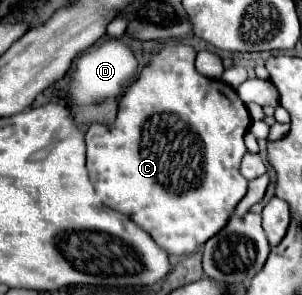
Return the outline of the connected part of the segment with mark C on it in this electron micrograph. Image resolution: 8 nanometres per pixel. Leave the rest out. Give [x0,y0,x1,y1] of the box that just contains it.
[86,44,252,256]

